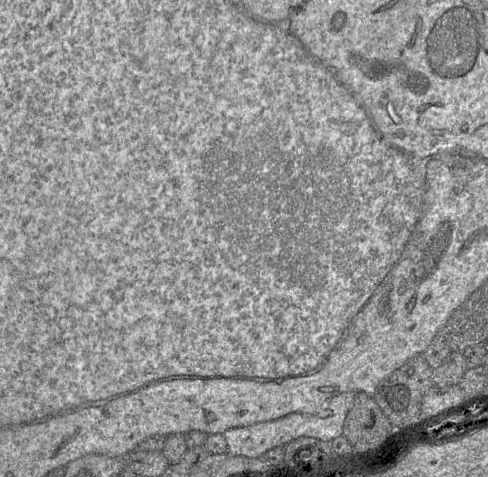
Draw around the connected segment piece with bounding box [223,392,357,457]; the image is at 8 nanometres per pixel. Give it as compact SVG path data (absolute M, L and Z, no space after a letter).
M343 392L333 396L325 402L317 413L293 412L269 421L229 428L223 432L227 442L227 452L233 455L261 457L269 449L284 446L291 440L301 436L331 441L342 435L344 420L354 404L356 393Z

